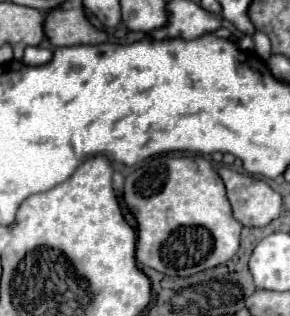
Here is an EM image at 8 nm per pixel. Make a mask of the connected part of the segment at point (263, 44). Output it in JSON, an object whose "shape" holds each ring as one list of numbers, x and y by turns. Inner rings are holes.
{"shape":[[256,32,252,38,254,38,254,50,256,50,256,54,262,60,268,60,270,58,270,40,264,34,260,34,260,32]]}

